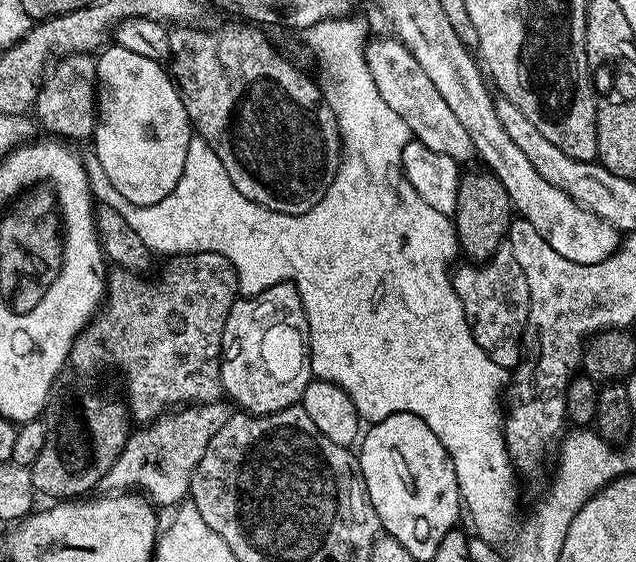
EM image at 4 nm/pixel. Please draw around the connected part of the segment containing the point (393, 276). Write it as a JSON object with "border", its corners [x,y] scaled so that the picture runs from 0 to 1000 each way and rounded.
{"border":[[[560,28],[527,32],[481,50],[475,55],[475,68],[484,80],[486,93],[497,101],[497,110],[503,116],[503,132],[509,137],[509,146],[506,144],[509,180],[514,181],[516,190],[522,194],[528,208],[528,219],[535,230],[535,265],[538,269],[531,306],[525,313],[519,335],[513,335],[506,356],[500,356],[500,363],[494,363],[494,370],[473,381],[439,381],[429,374],[420,374],[417,367],[409,367],[404,359],[387,356],[387,349],[381,349],[381,342],[374,342],[374,335],[368,335],[362,313],[355,313],[355,299],[349,299],[349,285],[343,285],[343,278],[336,278],[336,263],[330,263],[330,256],[324,256],[324,249],[318,249],[311,242],[303,242],[292,263],[292,292],[286,299],[283,324],[274,335],[274,342],[267,342],[267,349],[261,349],[261,356],[248,356],[245,367],[204,363],[204,356],[198,356],[198,349],[192,349],[192,342],[186,342],[186,335],[179,335],[179,327],[173,327],[173,313],[167,313],[167,306],[160,306],[160,292],[154,285],[154,278],[148,270],[134,272],[131,276],[132,302],[138,310],[138,326],[145,335],[146,354],[153,361],[179,370],[179,377],[190,381],[197,388],[198,399],[204,399],[204,406],[211,406],[211,413],[217,413],[223,434],[230,434],[230,441],[239,447],[241,454],[275,456],[336,448],[343,456],[349,456],[368,477],[371,507],[379,525],[404,523],[439,502],[459,504],[472,523],[472,532],[478,543],[478,560],[484,571],[481,607],[491,639],[492,667],[505,680],[524,680],[536,687],[550,705],[557,726],[566,735],[568,746],[574,753],[599,751],[607,747],[607,740],[632,733],[645,733],[651,740],[670,747],[670,754],[676,754],[676,762],[686,770],[689,783],[695,783],[695,790],[714,826],[714,840],[723,849],[723,891],[728,906],[734,913],[736,907],[742,913],[742,936],[748,941],[745,945],[747,956],[775,968],[799,964],[811,943],[813,851],[805,817],[799,811],[799,799],[792,794],[789,770],[789,703],[794,699],[802,665],[794,653],[777,648],[777,641],[770,641],[770,633],[764,633],[764,626],[758,626],[752,605],[745,605],[745,598],[739,591],[739,577],[730,560],[726,534],[720,534],[711,511],[708,475],[712,472],[711,457],[720,452],[712,390],[703,381],[686,375],[684,370],[676,370],[676,363],[670,363],[670,356],[664,356],[664,349],[657,349],[657,342],[651,342],[651,335],[645,335],[645,327],[638,320],[632,299],[632,270],[645,249],[645,233],[638,214],[632,214],[632,206],[626,206],[626,199],[619,199],[619,192],[613,192],[613,185],[607,185],[607,178],[601,178],[601,171],[594,171],[594,149],[588,149],[588,135],[582,135],[582,121],[572,105],[572,85],[582,68],[577,50],[560,34]]]}

